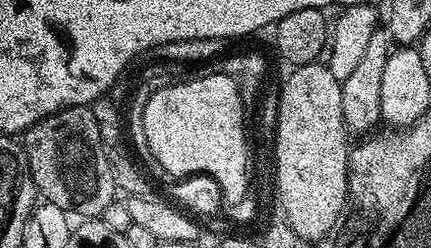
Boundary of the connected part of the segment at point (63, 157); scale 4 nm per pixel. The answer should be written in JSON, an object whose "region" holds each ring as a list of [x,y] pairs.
{"region":[[[90,106],[67,107],[63,111],[37,121],[32,127],[22,132],[21,142],[29,165],[29,173],[35,182],[35,190],[46,202],[57,205],[62,211],[72,216],[83,215],[79,217],[102,216],[103,210],[110,203],[116,202],[115,180],[100,147],[98,121],[91,112]]]}

